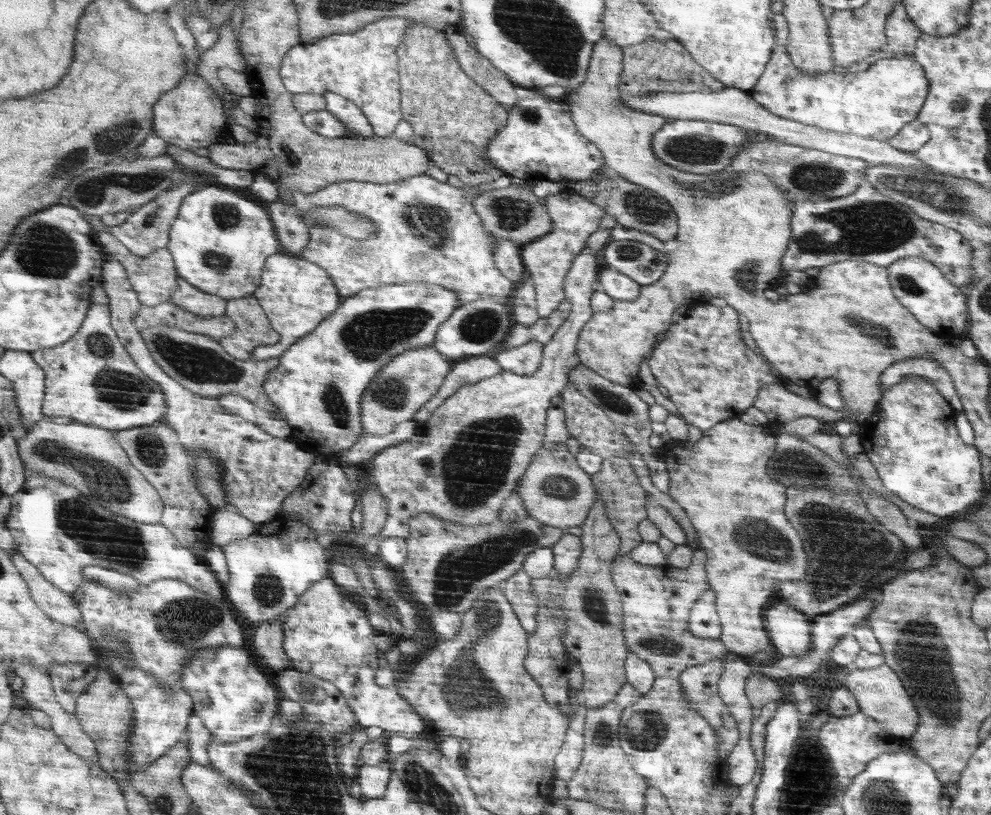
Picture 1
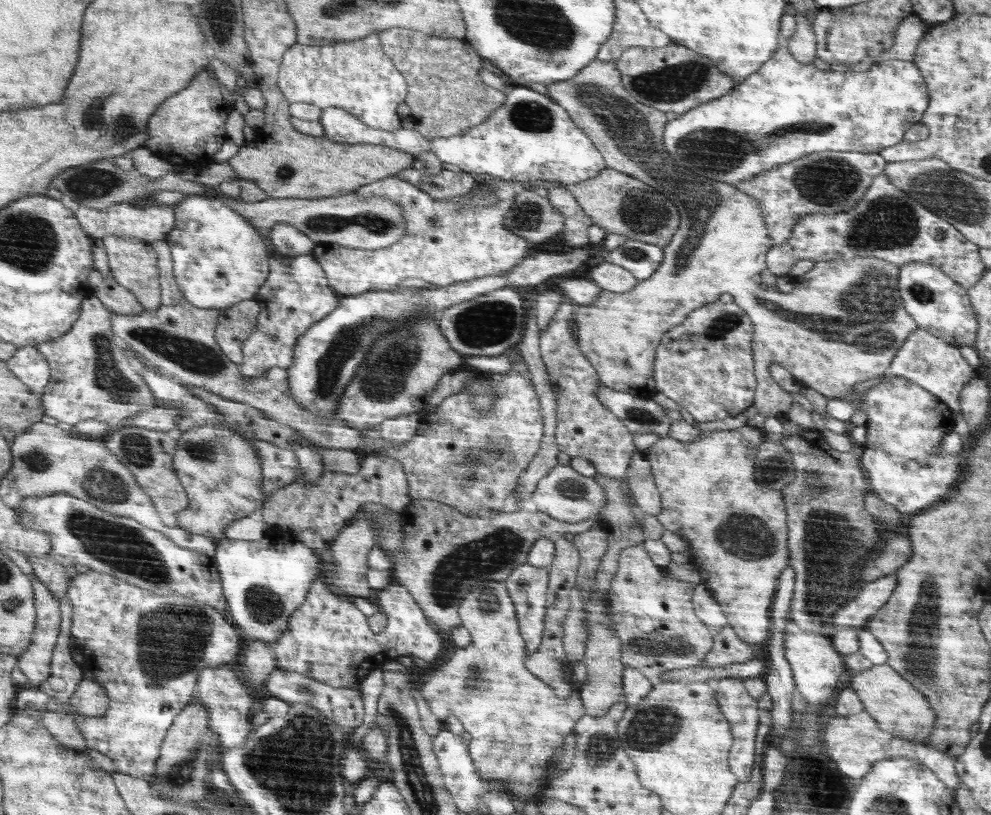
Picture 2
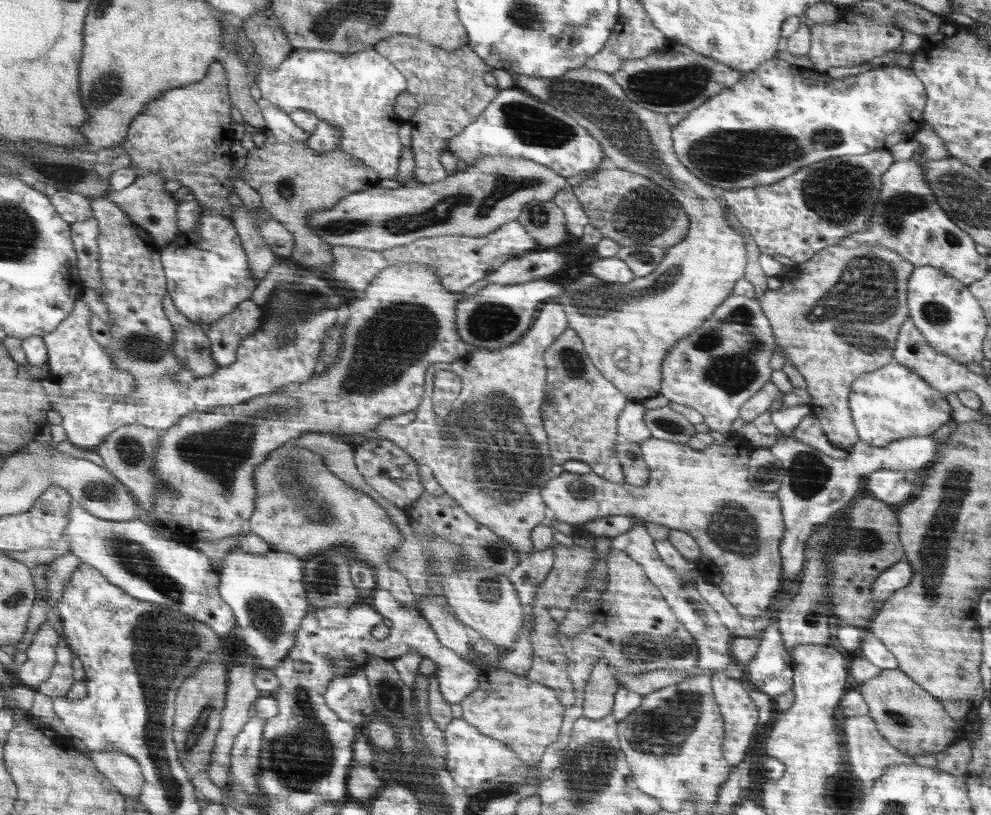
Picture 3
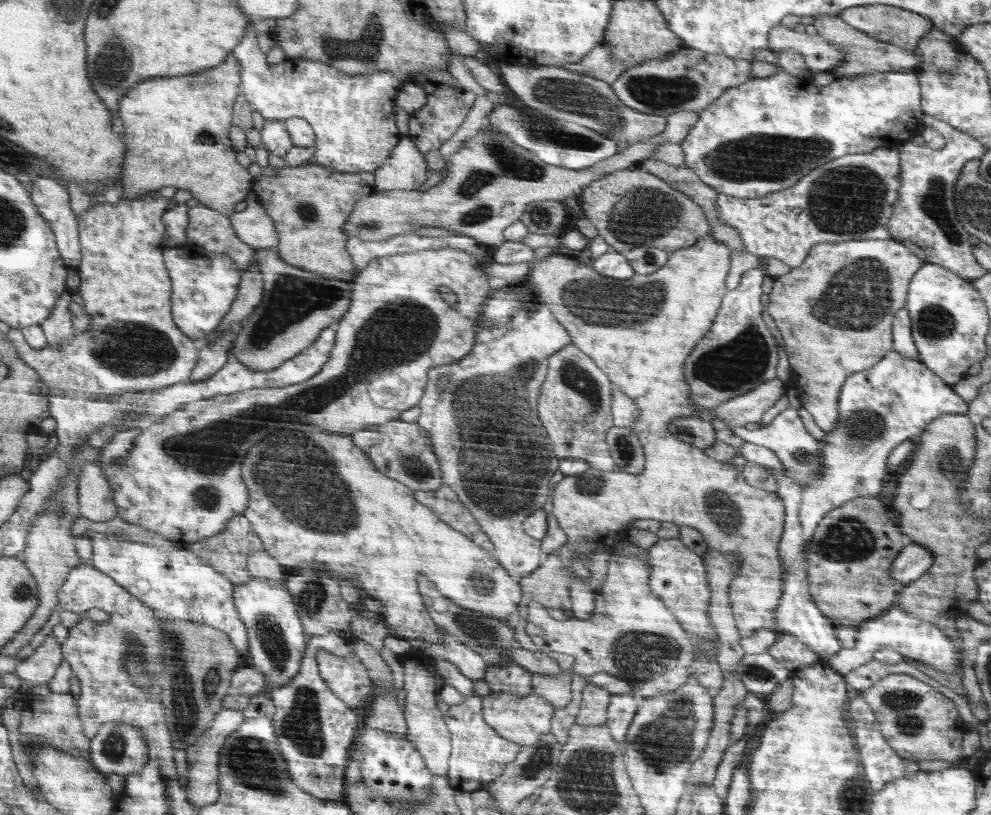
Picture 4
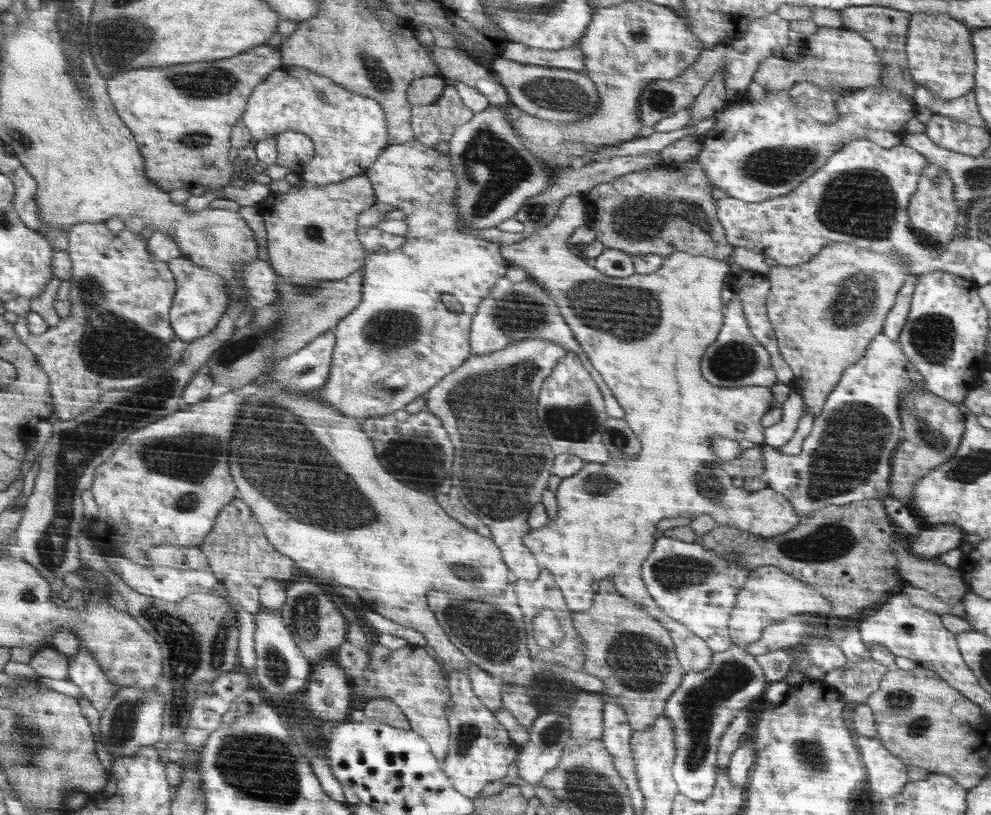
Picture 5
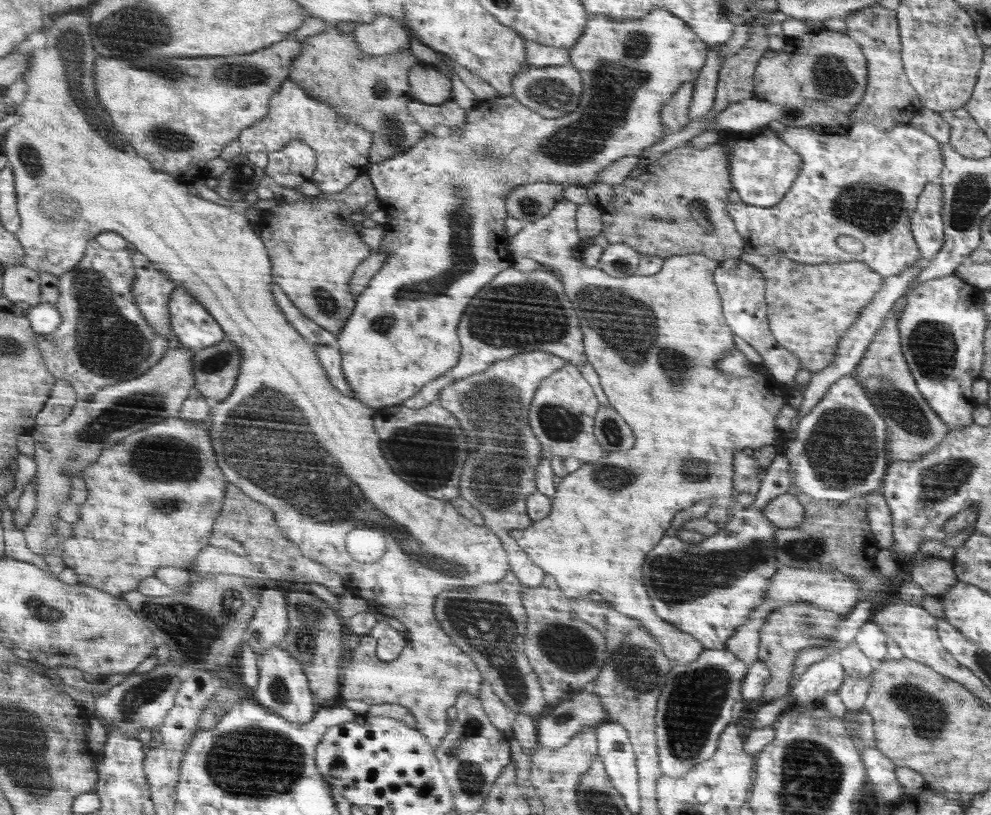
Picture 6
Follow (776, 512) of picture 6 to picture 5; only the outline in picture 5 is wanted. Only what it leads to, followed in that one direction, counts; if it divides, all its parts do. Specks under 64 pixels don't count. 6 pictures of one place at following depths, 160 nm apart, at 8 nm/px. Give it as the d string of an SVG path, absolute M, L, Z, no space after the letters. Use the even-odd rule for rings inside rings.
M568 195L564 202L561 203L561 208L557 212L557 216L550 224L547 224L540 230L534 230L533 235L525 238L523 241L513 243L512 245L501 245L501 255L505 257L505 260L511 264L517 264L523 266L527 271L528 277L533 279L536 284L541 285L542 288L550 292L550 296L554 296L554 302L558 304L560 313L564 317L566 324L571 328L573 335L576 336L578 344L580 344L582 351L588 356L590 363L593 364L593 368L601 374L602 380L605 381L608 390L612 391L612 394L618 399L620 408L624 410L623 419L633 430L633 433L640 439L641 451L634 460L614 460L610 459L608 462L602 463L585 463L582 470L579 470L574 477L563 479L558 486L557 499L558 499L558 518L550 519L548 523L542 528L532 528L529 534L523 538L523 543L526 544L532 552L538 552L534 554L537 557L541 568L548 568L553 573L553 576L557 581L558 588L564 593L565 600L568 602L569 609L575 613L581 610L589 610L592 606L592 582L598 582L602 578L608 578L612 576L614 578L614 586L618 586L617 591L622 592L622 595L627 599L636 601L642 605L652 616L656 617L656 620L671 632L671 637L675 642L677 648L678 660L682 664L682 668L685 672L702 672L706 670L711 663L713 651L708 648L706 641L699 636L696 636L686 628L684 624L672 620L672 618L666 616L662 609L654 602L648 589L646 588L644 577L640 576L640 566L642 562L647 559L646 556L653 550L656 539L654 534L658 530L658 525L664 519L669 519L676 516L694 516L704 514L710 515L717 524L724 524L726 526L733 526L738 530L749 532L750 534L757 534L763 536L763 538L771 538L776 534L782 534L796 527L800 522L797 517L797 509L793 507L792 501L786 496L774 492L769 487L767 489L760 490L758 492L746 492L743 489L735 489L732 485L732 479L726 475L724 469L721 467L721 460L713 452L711 444L712 435L720 435L732 440L738 440L746 438L746 440L752 441L757 446L757 442L762 442L762 434L765 434L764 428L760 426L760 418L764 416L770 410L770 402L772 402L772 390L770 387L764 386L748 386L743 388L720 388L717 385L712 385L706 381L706 378L702 377L700 370L700 356L702 352L710 346L710 344L716 342L716 338L721 332L722 326L722 296L720 296L720 290L722 290L722 284L724 284L724 276L728 272L728 262L722 262L722 260L716 257L709 256L694 256L692 253L687 252L675 252L667 257L662 263L662 266L656 272L650 274L636 273L626 278L616 278L606 276L604 273L600 273L594 270L591 264L588 263L582 256L579 250L574 249L568 245L567 241L570 235L580 226L587 224L587 212L583 203L583 200L579 195Z

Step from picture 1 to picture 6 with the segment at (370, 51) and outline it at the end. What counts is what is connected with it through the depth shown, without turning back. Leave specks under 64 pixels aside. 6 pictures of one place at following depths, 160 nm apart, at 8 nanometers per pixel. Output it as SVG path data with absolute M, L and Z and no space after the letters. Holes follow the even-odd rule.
M288 79L269 100L269 111L265 118L242 131L237 140L240 148L247 153L282 150L292 140L308 144L317 158L313 183L323 193L337 193L344 191L357 176L368 169L372 138L370 131L343 119L326 101L314 98L302 85Z

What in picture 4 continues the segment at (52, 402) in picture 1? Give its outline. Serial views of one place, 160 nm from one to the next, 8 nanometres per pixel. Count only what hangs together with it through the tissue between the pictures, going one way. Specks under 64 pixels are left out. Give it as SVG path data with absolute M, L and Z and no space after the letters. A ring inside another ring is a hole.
M69 292L60 294L49 318L40 324L48 345L58 345L58 342L70 341L76 335L75 328L72 326L72 316L68 310L72 297Z

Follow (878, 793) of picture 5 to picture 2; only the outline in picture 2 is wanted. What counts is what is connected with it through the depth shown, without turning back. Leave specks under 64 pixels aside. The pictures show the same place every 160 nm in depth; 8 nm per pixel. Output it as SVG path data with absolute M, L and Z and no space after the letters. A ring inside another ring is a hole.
M866 712L850 716L837 716L829 718L822 733L825 753L836 761L840 772L860 782L863 776L870 772L871 766L882 759L906 757L927 766L948 787L949 793L956 797L959 788L959 777L954 766L955 759L943 755L933 745L911 743L909 740L883 731L877 722Z

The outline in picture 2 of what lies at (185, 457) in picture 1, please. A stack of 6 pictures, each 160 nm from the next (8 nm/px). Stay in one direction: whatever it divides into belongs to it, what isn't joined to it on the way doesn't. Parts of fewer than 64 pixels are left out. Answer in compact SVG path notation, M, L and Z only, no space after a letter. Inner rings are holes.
M122 426L110 432L104 438L105 445L116 456L122 456L130 468L134 468L134 480L141 486L142 492L148 493L154 500L155 508L161 520L170 528L179 527L177 515L189 507L189 497L181 485L180 478L174 468L175 452L178 441L170 436L170 432L160 432L154 429L138 428L135 426Z

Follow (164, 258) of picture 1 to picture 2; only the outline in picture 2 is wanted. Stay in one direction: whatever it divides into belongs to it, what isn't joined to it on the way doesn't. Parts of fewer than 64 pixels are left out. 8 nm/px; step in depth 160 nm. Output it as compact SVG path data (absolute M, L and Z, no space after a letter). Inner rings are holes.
M108 235L101 239L106 249L108 264L110 265L114 280L133 292L134 296L145 308L144 311L156 311L161 306L160 265L157 250L151 243L144 242L131 236L122 237Z

